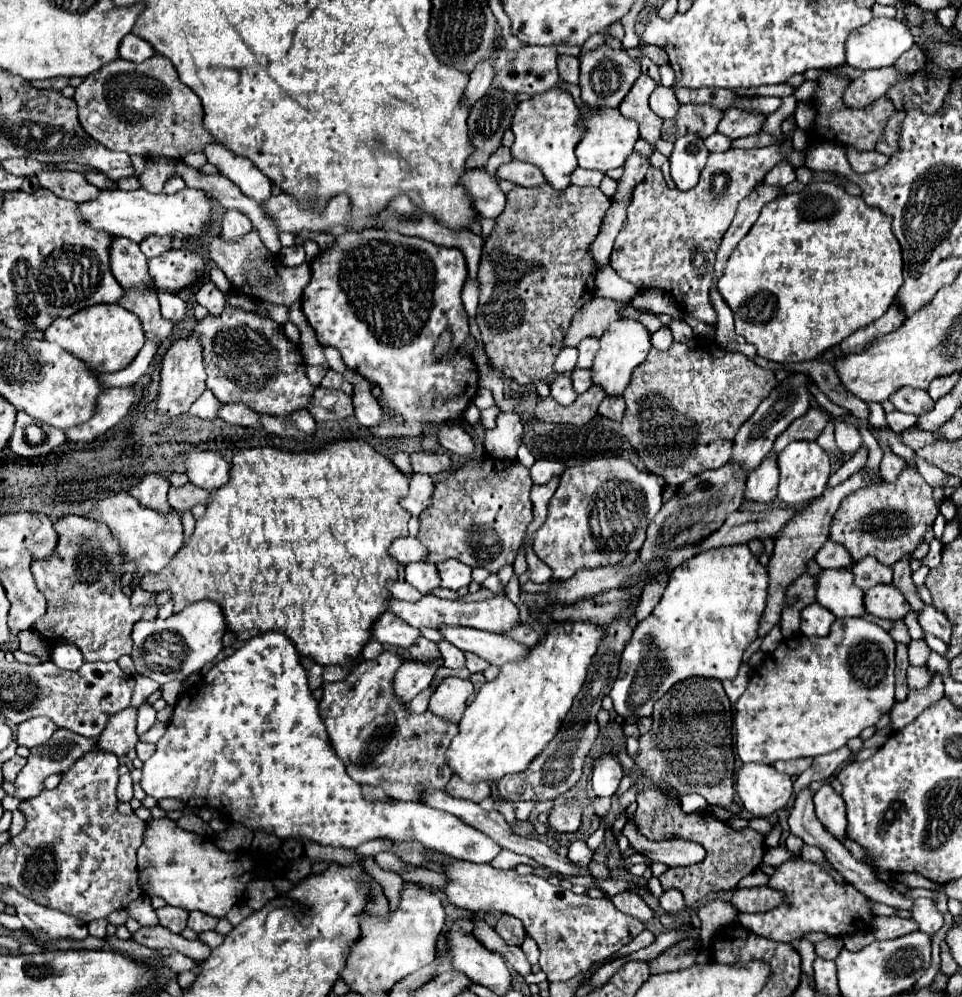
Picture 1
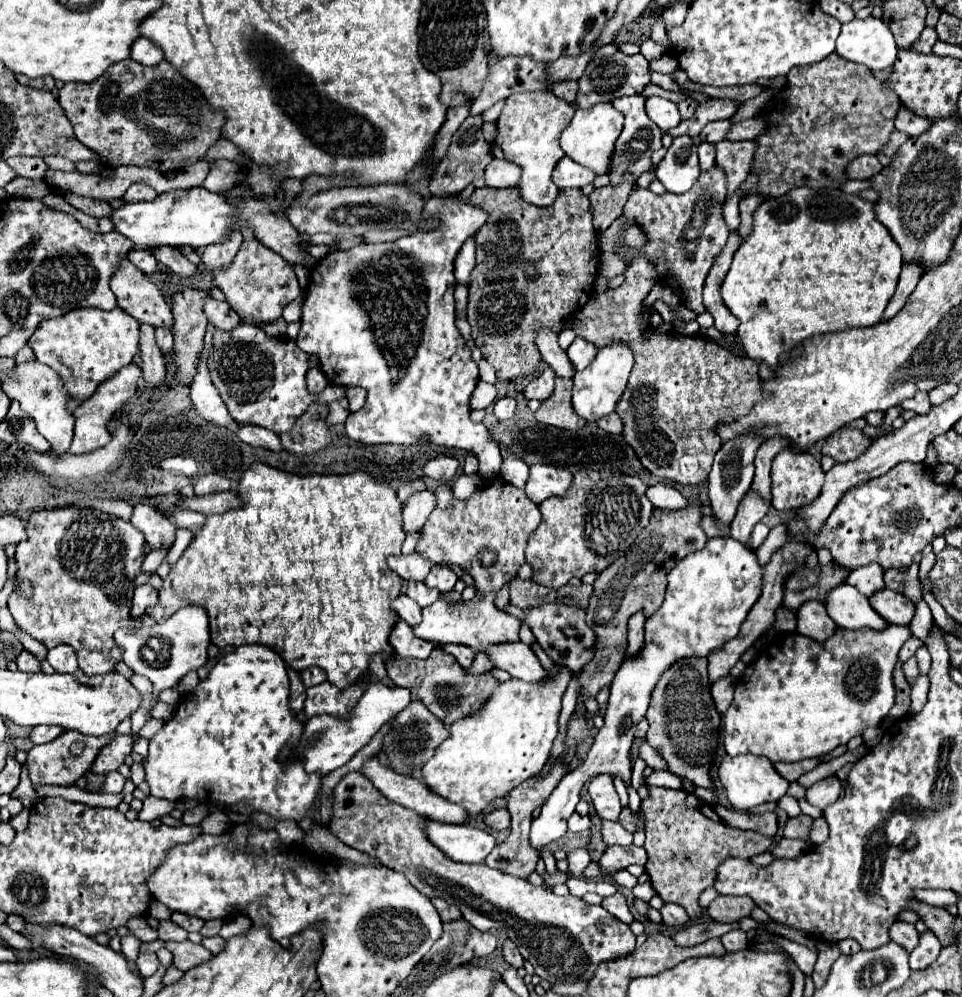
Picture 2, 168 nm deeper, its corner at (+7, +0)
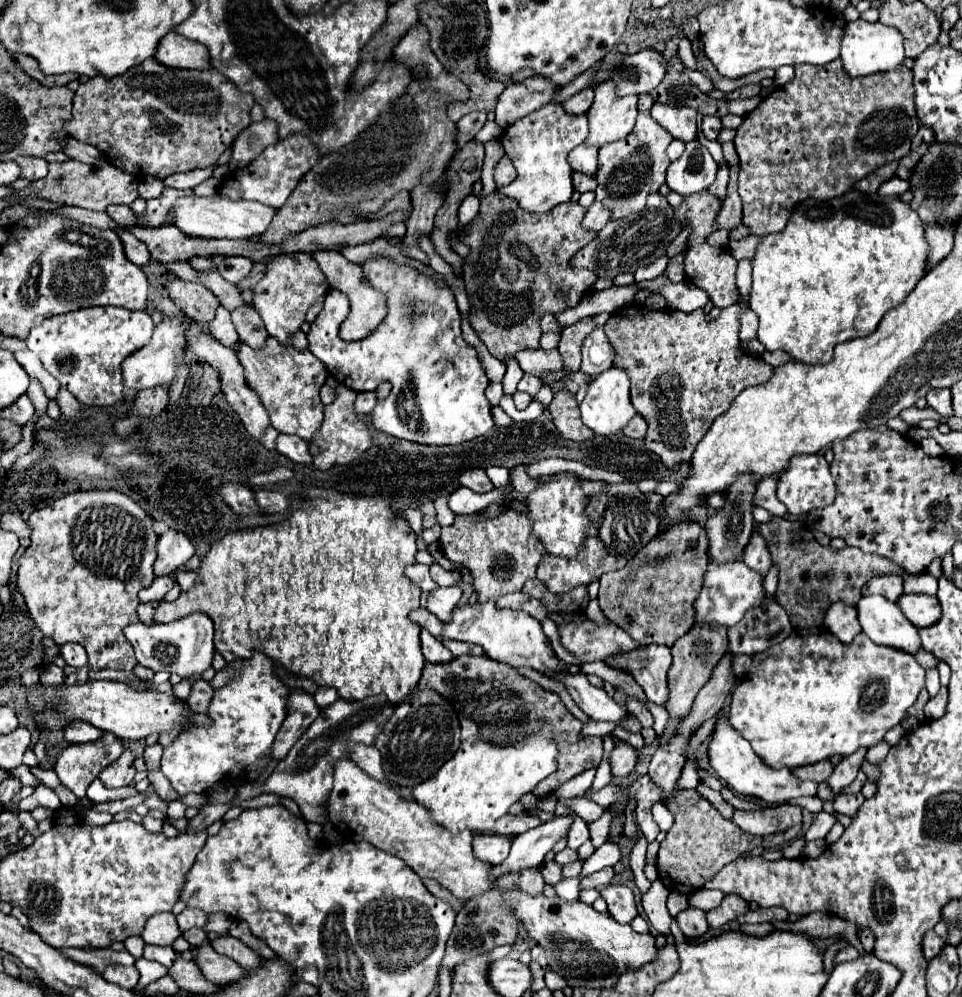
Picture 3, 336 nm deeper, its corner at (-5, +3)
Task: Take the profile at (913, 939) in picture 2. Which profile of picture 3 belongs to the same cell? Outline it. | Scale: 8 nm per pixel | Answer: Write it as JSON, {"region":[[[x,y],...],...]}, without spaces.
{"region":[[[933,930],[925,934],[923,938],[923,952],[925,952],[925,958],[927,960],[933,960],[945,946],[945,940],[941,936],[937,936]]]}

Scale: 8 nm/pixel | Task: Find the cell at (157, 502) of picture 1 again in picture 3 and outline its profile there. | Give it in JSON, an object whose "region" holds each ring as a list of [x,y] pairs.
{"region":[[[169,530],[159,536],[157,544],[157,560],[155,560],[155,576],[169,576],[181,564],[185,564],[195,554],[193,544],[185,534]]]}

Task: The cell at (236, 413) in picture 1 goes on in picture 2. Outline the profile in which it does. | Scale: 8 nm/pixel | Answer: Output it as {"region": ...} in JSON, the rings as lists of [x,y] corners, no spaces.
{"region":[[[237,423],[235,435],[243,443],[249,443],[253,447],[265,447],[265,449],[271,449],[271,451],[281,451],[281,443],[279,443],[277,433],[271,433],[267,429],[259,429],[259,425],[243,425],[243,423]]]}

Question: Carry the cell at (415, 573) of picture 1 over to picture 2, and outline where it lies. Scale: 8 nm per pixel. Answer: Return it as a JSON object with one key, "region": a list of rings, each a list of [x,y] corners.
{"region":[[[407,581],[405,595],[411,597],[413,601],[417,601],[421,607],[427,607],[427,605],[431,605],[433,601],[437,601],[441,597],[441,593],[437,589],[431,589],[421,581]]]}

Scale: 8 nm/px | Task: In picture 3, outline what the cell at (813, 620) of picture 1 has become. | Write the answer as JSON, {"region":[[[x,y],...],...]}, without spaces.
{"region":[[[835,602],[835,606],[829,606],[825,614],[825,626],[843,644],[849,644],[861,632],[855,606],[843,606],[843,602]]]}

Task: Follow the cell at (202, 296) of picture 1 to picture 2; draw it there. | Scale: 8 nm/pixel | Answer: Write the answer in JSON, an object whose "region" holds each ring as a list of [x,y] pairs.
{"region":[[[207,297],[203,311],[207,313],[209,323],[213,323],[215,327],[225,329],[225,331],[233,329],[241,321],[241,317],[227,305],[227,301],[215,301],[213,297]]]}

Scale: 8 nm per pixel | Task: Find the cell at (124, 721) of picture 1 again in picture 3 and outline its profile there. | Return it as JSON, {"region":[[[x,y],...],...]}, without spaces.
{"region":[[[125,750],[119,760],[115,760],[111,766],[107,766],[99,778],[107,788],[121,788],[121,786],[129,786],[133,782],[135,776],[135,766],[133,764],[133,754],[129,750]]]}

